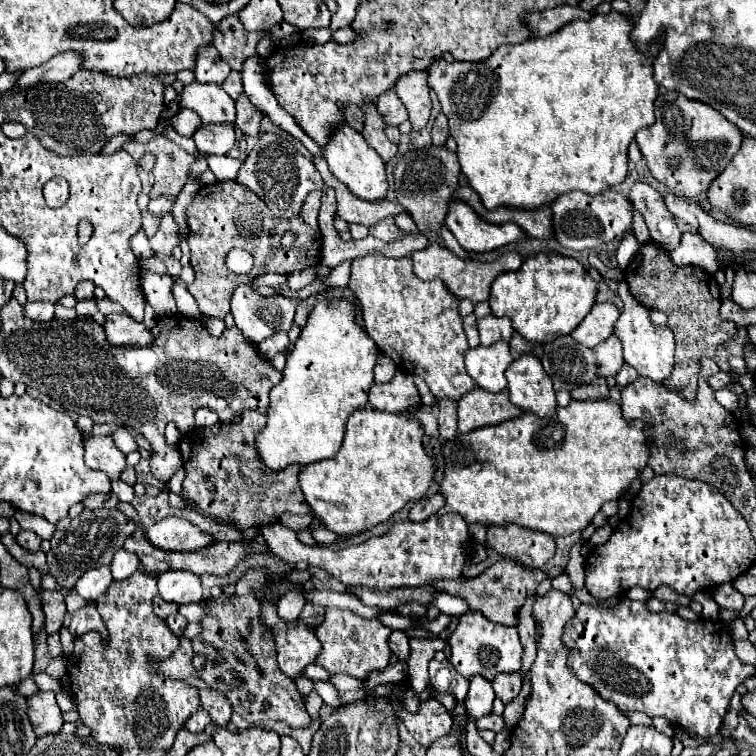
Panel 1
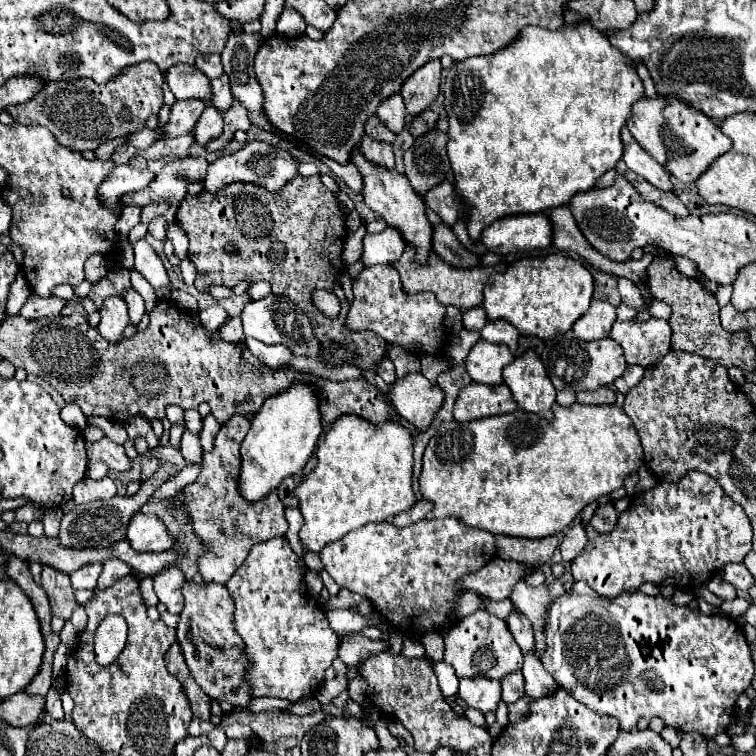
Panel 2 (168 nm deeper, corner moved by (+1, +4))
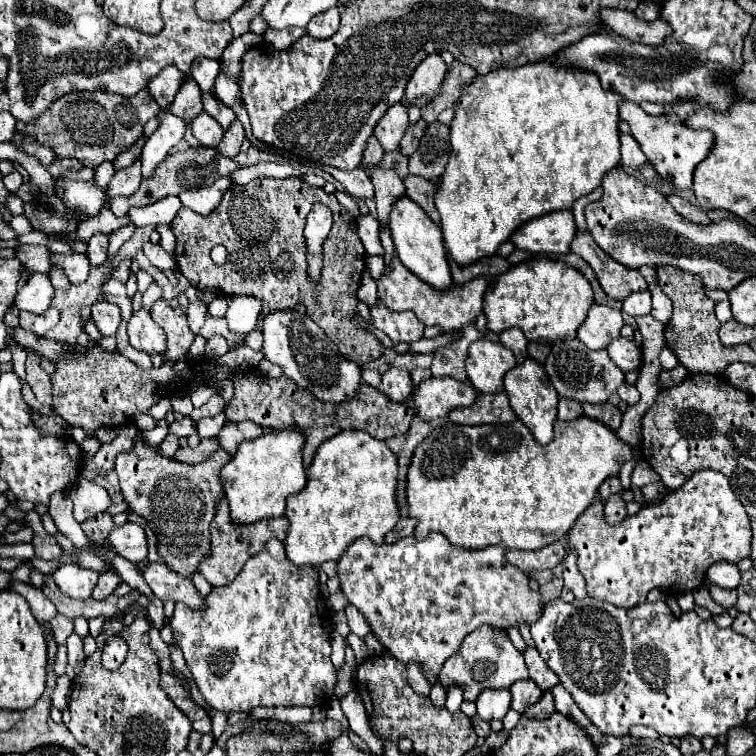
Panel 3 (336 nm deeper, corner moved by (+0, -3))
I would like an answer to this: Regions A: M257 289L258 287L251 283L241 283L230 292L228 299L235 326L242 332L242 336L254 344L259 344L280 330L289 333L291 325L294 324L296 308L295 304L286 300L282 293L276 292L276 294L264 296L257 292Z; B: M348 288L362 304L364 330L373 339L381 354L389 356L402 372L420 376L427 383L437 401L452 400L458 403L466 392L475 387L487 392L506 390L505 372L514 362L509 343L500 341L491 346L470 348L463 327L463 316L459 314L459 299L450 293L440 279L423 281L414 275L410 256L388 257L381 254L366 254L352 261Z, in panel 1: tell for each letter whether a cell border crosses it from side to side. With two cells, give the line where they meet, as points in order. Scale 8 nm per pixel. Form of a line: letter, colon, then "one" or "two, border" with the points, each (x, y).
A: one
B: two, border (470, 348), (464, 354), (463, 360), (466, 372), (476, 386)

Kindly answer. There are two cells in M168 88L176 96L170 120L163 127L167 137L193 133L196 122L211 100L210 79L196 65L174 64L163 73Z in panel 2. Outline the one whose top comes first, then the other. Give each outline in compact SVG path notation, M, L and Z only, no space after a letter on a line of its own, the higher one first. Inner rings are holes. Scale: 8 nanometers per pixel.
M174 64L163 75L176 100L199 99L207 104L211 100L210 79L196 65Z
M199 99L176 100L171 106L170 120L163 127L167 137L193 133L207 103Z

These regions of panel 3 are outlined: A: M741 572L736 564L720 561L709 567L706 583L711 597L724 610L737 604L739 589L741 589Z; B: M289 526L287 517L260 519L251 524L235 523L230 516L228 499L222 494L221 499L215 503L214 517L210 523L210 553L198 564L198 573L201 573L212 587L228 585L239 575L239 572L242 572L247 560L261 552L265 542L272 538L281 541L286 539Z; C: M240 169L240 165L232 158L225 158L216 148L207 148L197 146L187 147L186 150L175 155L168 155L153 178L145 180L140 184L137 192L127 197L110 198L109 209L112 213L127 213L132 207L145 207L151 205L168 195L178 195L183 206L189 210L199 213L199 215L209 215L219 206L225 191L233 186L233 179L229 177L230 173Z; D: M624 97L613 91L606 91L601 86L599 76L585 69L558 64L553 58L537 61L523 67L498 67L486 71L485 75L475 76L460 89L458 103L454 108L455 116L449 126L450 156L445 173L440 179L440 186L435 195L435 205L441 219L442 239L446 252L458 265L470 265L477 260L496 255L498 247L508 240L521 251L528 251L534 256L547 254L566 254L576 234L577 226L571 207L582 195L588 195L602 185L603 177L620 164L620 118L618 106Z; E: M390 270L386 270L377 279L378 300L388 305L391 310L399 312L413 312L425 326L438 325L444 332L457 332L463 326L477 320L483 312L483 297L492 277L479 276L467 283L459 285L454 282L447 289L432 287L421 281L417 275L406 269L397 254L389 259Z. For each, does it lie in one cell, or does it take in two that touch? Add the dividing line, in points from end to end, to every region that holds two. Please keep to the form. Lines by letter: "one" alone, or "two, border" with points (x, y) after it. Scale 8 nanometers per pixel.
A: two, border (708, 585), (723, 587), (738, 590)
B: one
C: two, border (228, 175), (221, 175), (212, 183), (198, 188), (185, 189), (178, 195)
D: two, border (570, 210), (553, 211), (531, 218), (521, 224), (510, 235), (510, 239)
E: one

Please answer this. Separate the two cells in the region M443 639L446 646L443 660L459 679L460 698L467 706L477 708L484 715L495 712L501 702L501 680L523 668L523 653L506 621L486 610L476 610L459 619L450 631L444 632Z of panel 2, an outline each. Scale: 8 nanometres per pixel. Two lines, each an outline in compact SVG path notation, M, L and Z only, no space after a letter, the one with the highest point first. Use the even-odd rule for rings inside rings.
M476 610L469 616L459 619L450 631L444 632L444 663L448 664L455 671L458 679L476 679L481 677L491 680L503 680L507 674L514 671L521 671L523 668L523 653L514 641L512 632L506 621L486 610Z
M459 679L460 698L470 708L477 708L480 712L495 712L501 702L501 681L484 679Z

